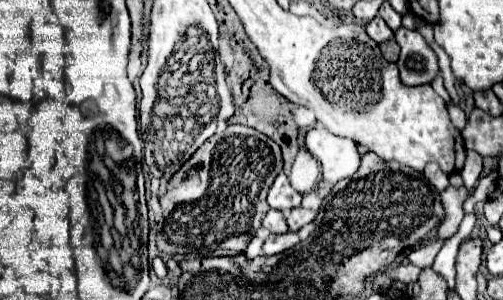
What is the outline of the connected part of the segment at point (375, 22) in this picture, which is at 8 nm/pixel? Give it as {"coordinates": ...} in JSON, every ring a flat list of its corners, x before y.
{"coordinates":[[373,18,367,26,365,26,365,30,367,30,367,34,369,34,369,38,371,40,375,40,377,44,381,44,381,42,385,42,385,40,391,40,393,38,393,32,389,30,389,26,383,22,383,18]]}

